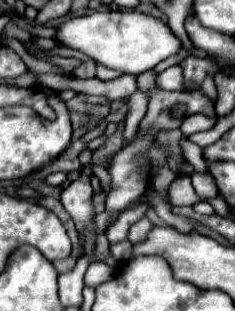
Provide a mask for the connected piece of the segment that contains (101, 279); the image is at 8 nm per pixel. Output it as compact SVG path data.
M102 261L92 263L92 265L88 267L88 271L86 271L86 277L84 277L86 285L90 285L90 287L98 287L100 283L106 283L108 279L114 279L112 267L108 267L108 265L102 263Z

